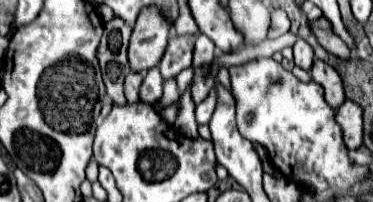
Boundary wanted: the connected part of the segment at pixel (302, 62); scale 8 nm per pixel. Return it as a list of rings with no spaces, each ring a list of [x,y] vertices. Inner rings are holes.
[[[298,39],[292,49],[294,49],[294,63],[298,67],[302,67],[302,69],[308,71],[312,67],[312,63],[314,63],[314,51],[312,51],[312,47],[304,39]]]

